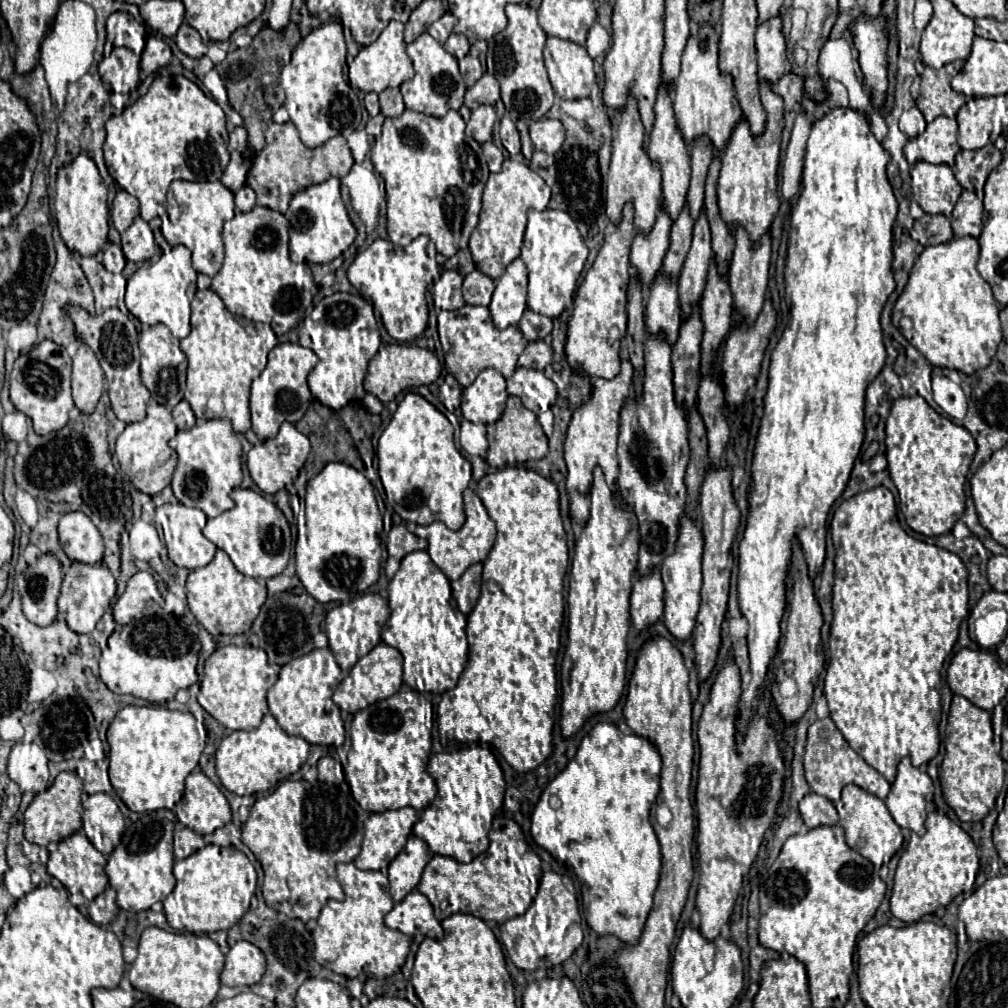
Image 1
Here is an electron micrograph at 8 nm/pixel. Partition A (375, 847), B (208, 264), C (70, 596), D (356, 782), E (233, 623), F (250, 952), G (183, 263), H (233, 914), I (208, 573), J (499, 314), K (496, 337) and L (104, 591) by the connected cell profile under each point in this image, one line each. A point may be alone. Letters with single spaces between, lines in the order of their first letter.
A
B
C L
D
E I
F
G
H
J
K

